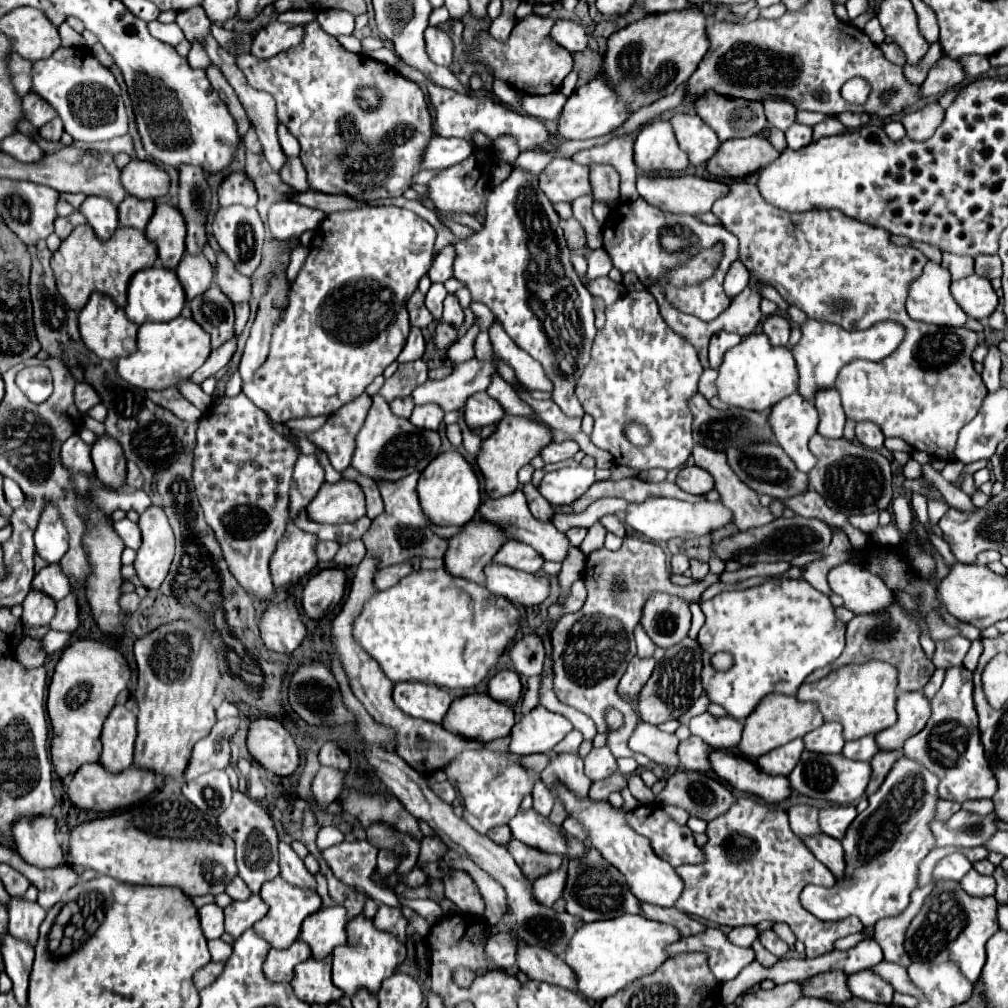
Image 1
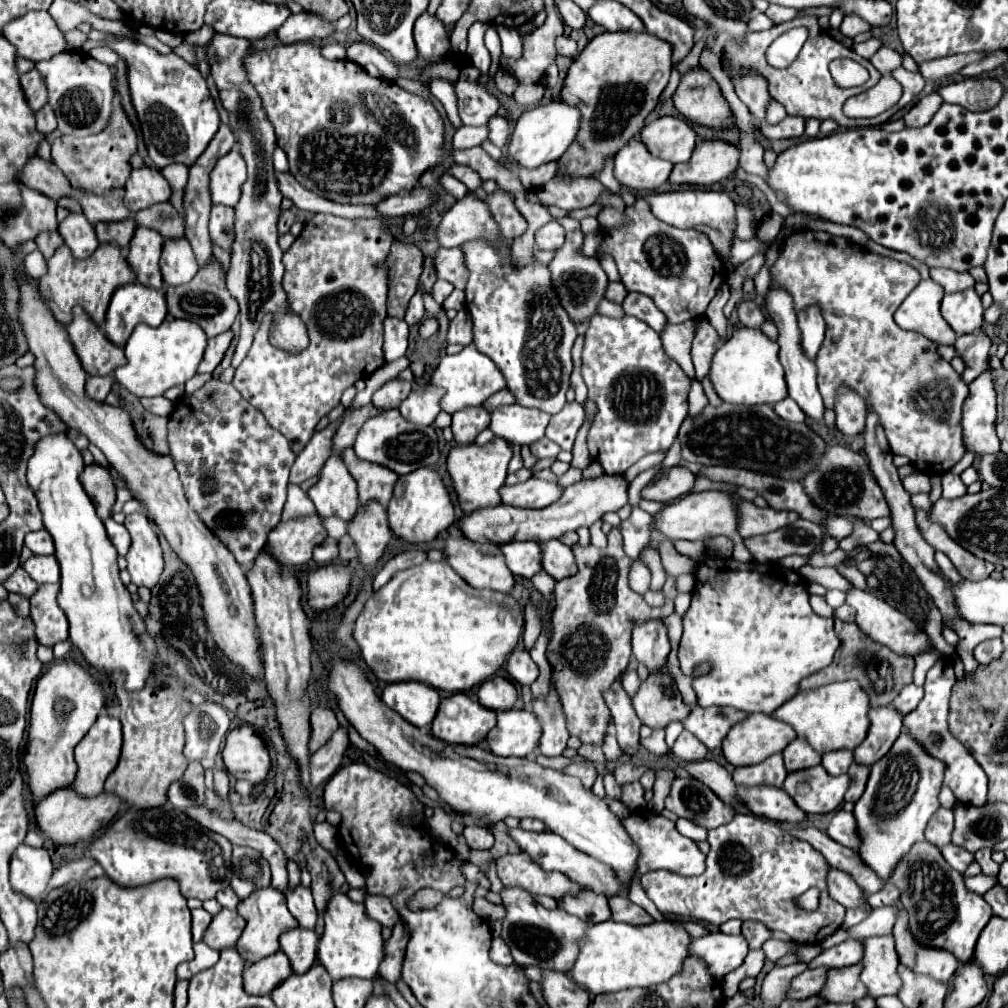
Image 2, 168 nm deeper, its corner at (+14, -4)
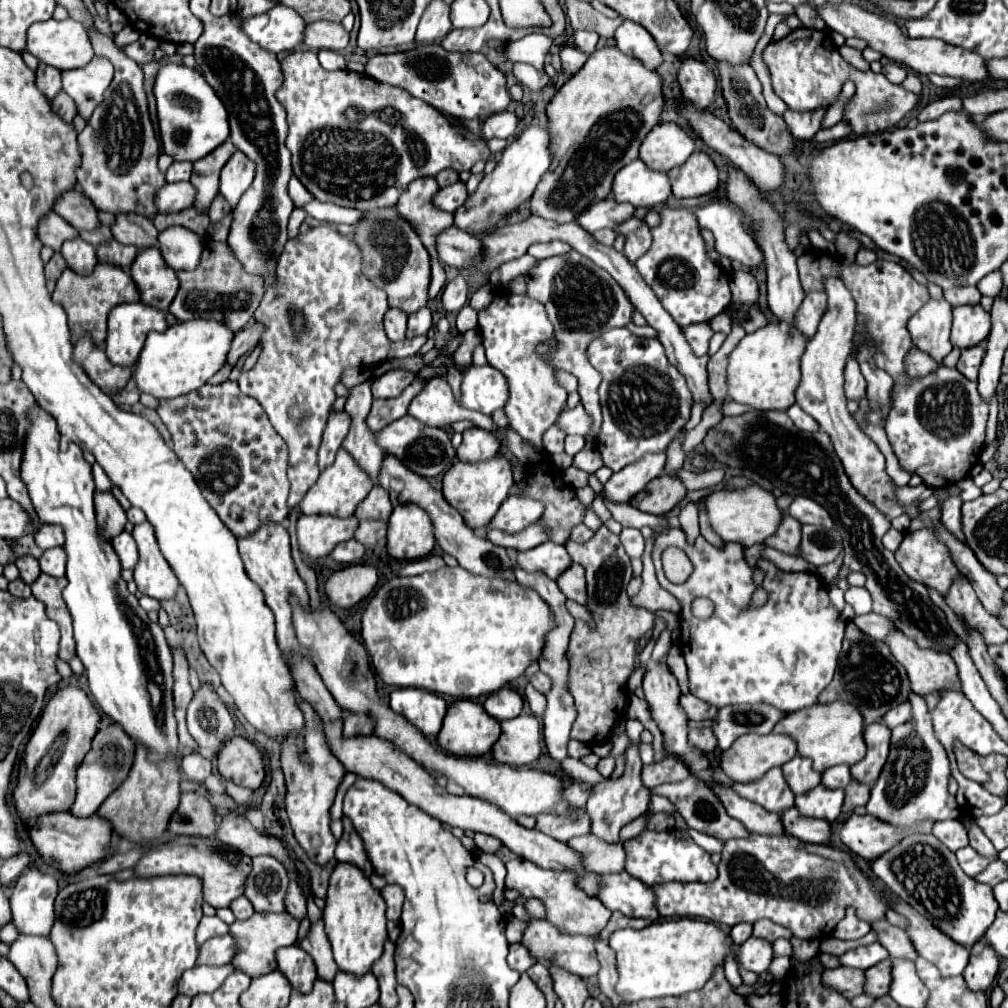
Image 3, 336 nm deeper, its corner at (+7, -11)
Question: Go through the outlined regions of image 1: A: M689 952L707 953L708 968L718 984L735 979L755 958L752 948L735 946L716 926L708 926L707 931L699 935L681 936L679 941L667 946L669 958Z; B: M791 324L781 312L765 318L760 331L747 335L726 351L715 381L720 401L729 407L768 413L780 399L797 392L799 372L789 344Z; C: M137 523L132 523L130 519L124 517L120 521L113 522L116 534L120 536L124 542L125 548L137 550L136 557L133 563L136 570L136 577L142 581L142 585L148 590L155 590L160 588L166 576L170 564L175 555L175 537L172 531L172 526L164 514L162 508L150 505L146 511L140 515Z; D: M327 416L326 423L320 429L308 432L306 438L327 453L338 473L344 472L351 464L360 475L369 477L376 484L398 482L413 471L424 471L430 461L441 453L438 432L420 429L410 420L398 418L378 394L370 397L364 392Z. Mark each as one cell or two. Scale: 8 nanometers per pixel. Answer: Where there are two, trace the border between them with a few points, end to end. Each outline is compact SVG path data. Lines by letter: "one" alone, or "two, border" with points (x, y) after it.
A: one
B: two, border (760, 331), (773, 344), (790, 348)
C: two, border (137, 523), (140, 531), (140, 543), (137, 550)
D: two, border (371, 397), (371, 406), (354, 435), (351, 463)

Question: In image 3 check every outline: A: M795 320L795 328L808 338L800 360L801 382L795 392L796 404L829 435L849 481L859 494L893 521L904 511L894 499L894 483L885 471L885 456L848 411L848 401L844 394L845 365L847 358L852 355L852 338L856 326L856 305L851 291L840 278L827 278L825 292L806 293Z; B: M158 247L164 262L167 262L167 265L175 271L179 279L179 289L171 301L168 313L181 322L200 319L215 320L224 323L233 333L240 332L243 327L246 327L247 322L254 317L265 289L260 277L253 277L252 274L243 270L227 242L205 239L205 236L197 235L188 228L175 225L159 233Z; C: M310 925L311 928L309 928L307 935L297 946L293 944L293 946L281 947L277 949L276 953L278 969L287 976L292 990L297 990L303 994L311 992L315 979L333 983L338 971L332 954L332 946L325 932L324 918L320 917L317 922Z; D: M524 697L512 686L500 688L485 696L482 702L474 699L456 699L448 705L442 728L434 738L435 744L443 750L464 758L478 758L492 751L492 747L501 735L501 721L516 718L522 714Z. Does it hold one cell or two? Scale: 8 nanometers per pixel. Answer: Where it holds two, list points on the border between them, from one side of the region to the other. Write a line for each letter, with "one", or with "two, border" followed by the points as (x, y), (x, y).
A: two, border (825, 292), (827, 303), (825, 312), (814, 334), (808, 339)
B: two, border (205, 239), (198, 265), (192, 270), (179, 270), (175, 272)
C: two, border (297, 945), (313, 960), (318, 978)
D: two, border (482, 702), (483, 708), (500, 722)

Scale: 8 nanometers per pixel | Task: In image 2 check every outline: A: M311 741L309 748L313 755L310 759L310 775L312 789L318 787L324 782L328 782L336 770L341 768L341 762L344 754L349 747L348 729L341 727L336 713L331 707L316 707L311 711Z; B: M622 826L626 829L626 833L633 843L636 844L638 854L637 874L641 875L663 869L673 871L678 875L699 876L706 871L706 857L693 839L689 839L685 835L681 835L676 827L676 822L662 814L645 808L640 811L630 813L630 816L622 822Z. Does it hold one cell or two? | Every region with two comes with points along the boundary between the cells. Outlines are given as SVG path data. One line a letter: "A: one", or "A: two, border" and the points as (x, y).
A: two, border (340, 727), (326, 740), (314, 753)
B: one

